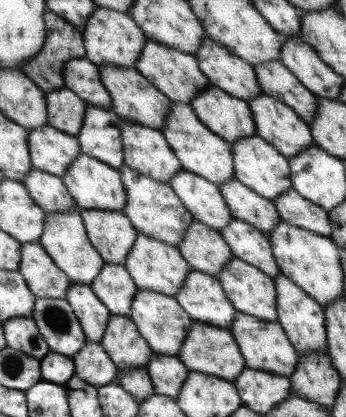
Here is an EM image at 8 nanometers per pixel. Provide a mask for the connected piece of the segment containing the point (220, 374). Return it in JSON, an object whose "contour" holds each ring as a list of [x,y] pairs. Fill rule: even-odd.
{"contour":[[[192,321],[189,332],[176,357],[188,371],[214,376],[230,383],[233,383],[246,367],[244,365],[244,358],[239,352],[238,344],[233,336],[231,336],[229,329],[217,328],[216,326],[209,326],[197,321]]]}

